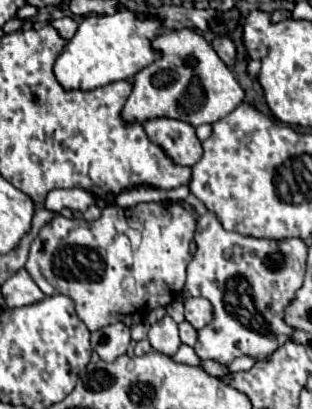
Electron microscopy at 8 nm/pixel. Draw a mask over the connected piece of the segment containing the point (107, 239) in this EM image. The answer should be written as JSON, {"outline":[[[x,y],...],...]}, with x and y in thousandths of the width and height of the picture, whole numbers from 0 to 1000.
{"outline":[[[554,491],[446,496],[413,511],[343,501],[324,531],[292,545],[176,526],[106,584],[80,658],[144,721],[196,716],[228,726],[253,780],[285,800],[285,809],[311,809],[375,785],[426,800],[433,790],[452,790],[478,760],[529,751],[580,721],[593,697],[593,653],[612,638],[606,599],[625,575],[625,550],[625,526],[580,496]]]}

